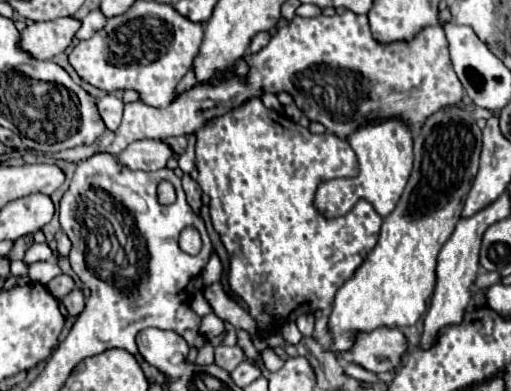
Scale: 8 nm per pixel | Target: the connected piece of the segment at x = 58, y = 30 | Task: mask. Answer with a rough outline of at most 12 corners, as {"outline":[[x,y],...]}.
{"outline":[[32,22],[20,50],[50,60],[70,46],[80,22]]}

